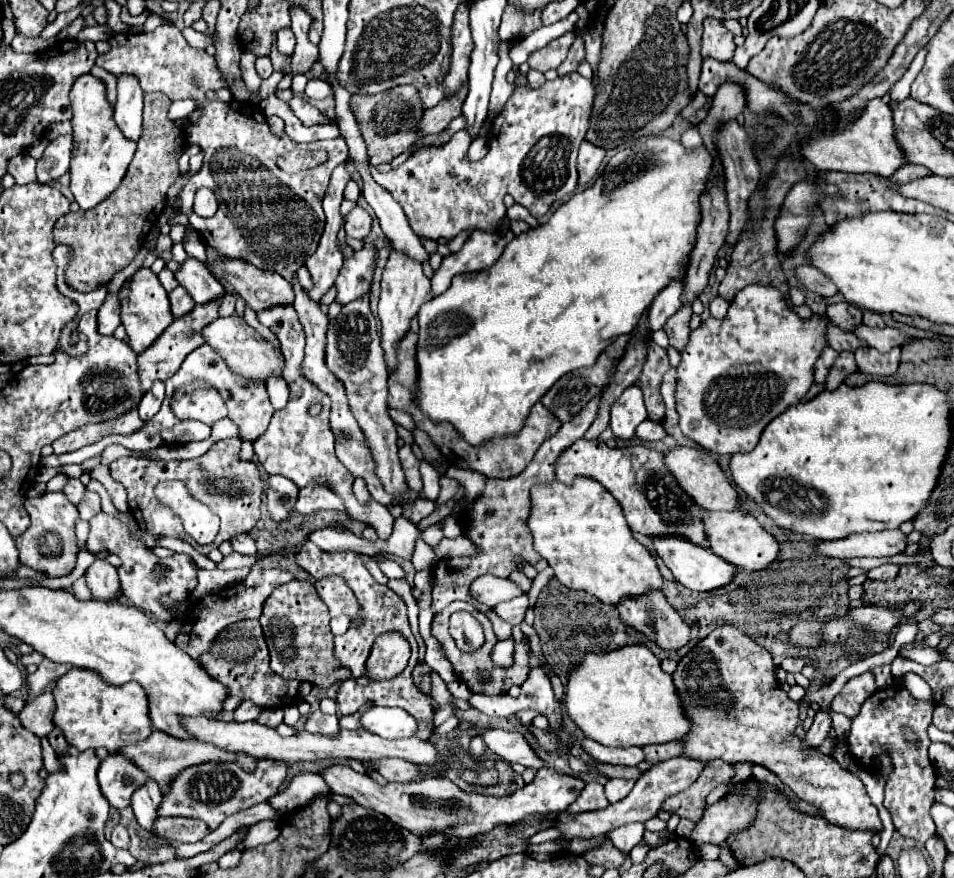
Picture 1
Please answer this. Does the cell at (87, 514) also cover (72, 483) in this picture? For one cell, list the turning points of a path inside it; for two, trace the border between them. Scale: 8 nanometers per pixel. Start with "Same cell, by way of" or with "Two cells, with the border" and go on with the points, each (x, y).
Two cells, with the border (76, 505), (79, 505), (79, 502), (82, 501), (84, 493), (86, 493), (86, 489)

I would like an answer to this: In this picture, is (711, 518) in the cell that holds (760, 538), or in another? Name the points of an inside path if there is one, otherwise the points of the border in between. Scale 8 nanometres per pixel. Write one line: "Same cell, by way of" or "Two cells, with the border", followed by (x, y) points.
Same cell, by way of (759, 539)

